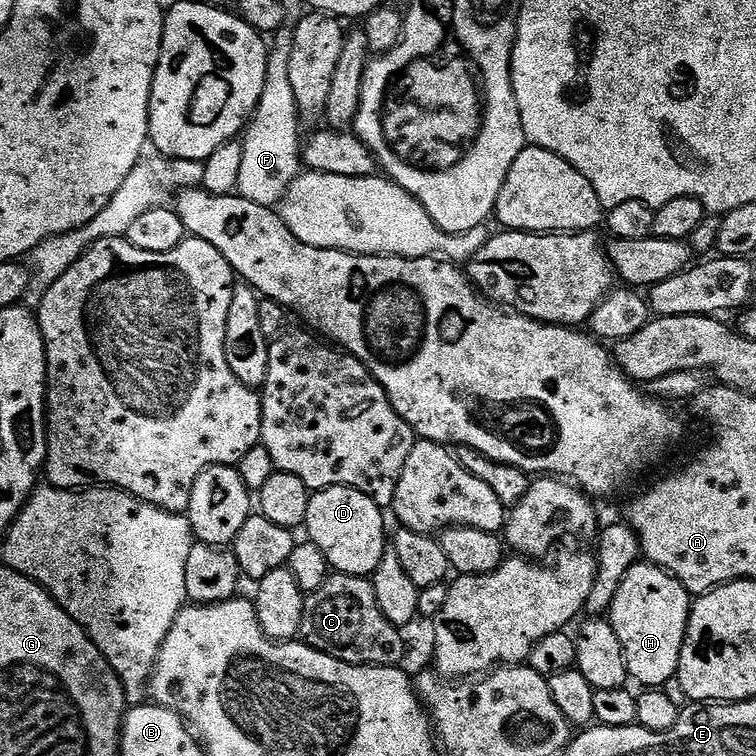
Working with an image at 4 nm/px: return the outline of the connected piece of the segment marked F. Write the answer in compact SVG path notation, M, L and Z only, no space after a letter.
M281 30L271 37L262 98L242 136L243 158L237 193L247 201L268 207L275 207L283 201L302 170L302 121L290 83L291 49L291 31Z

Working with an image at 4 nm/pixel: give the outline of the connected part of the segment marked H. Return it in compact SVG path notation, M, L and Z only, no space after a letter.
M637 562L622 578L622 586L614 594L610 623L614 634L618 634L618 642L622 642L628 675L641 684L641 689L663 689L663 684L679 673L693 603L684 583L656 564Z

